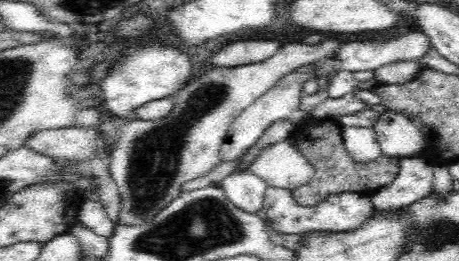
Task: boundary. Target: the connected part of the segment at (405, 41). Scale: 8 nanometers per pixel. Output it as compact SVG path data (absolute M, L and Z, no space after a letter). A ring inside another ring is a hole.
M413 27L410 31L398 31L398 35L388 40L356 40L344 42L339 47L339 52L334 54L334 57L323 57L313 63L315 65L313 75L316 79L322 77L322 75L328 75L332 71L372 71L389 63L420 59L420 57L424 57L430 51L430 47L432 47L432 44L430 43L430 38L426 36L426 33Z

